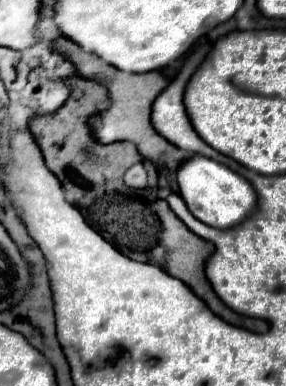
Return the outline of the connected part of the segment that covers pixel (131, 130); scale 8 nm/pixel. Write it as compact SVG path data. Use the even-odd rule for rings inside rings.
M58 38L52 42L52 48L62 54L66 60L70 60L74 64L74 68L78 70L78 76L84 76L88 80L96 80L100 82L110 96L110 106L106 110L102 110L100 114L94 114L88 122L92 128L94 138L100 144L112 144L118 140L128 140L134 142L138 146L138 152L142 154L142 158L150 160L156 170L158 170L158 188L170 188L172 192L178 192L178 184L176 184L176 170L180 166L180 162L184 162L186 158L190 158L192 154L186 150L178 150L174 144L170 144L166 138L162 138L150 124L150 108L154 98L166 88L168 80L160 74L160 72L144 72L144 74L130 74L130 72L122 72L110 64L106 64L104 60L100 60L94 54L84 54L74 42L70 42L68 38Z

